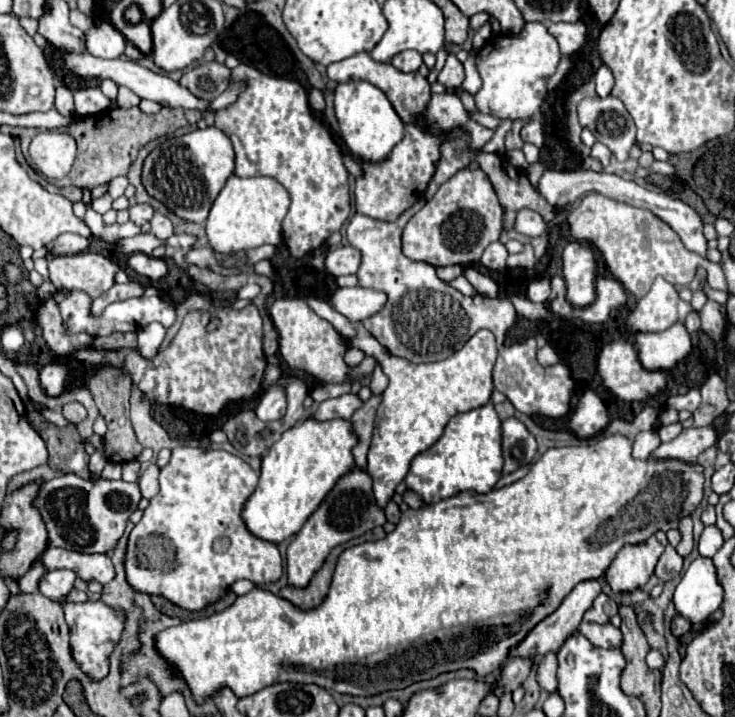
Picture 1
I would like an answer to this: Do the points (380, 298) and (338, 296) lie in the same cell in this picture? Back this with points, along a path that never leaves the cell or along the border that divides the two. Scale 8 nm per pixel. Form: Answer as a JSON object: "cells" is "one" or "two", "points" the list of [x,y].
{"cells":"one","points":[[359,296]]}

